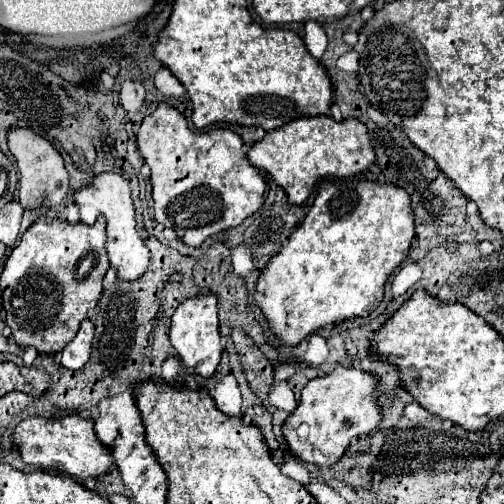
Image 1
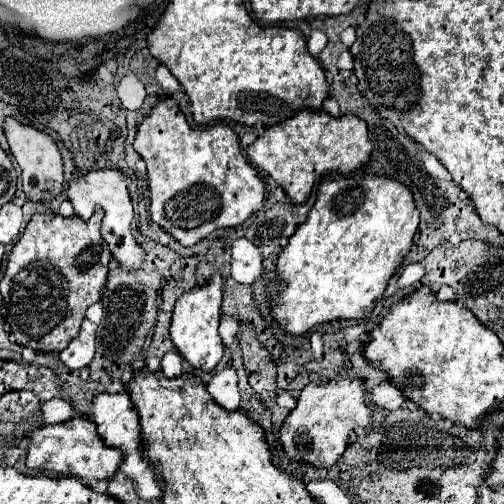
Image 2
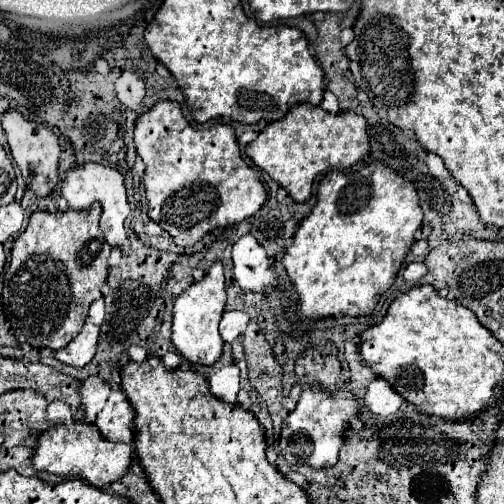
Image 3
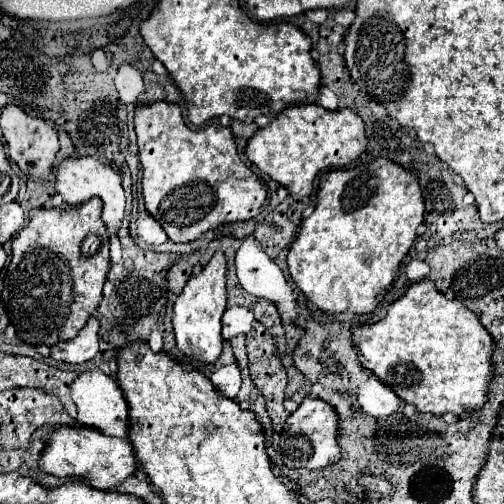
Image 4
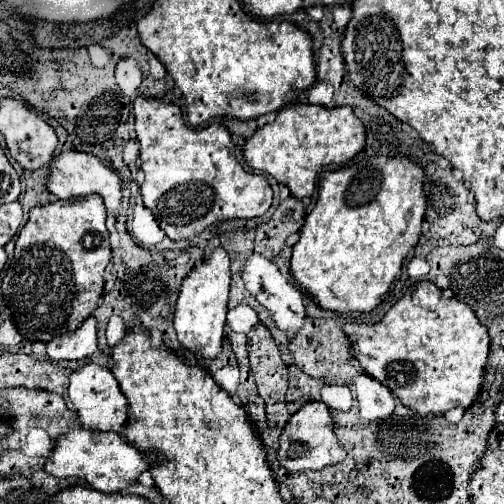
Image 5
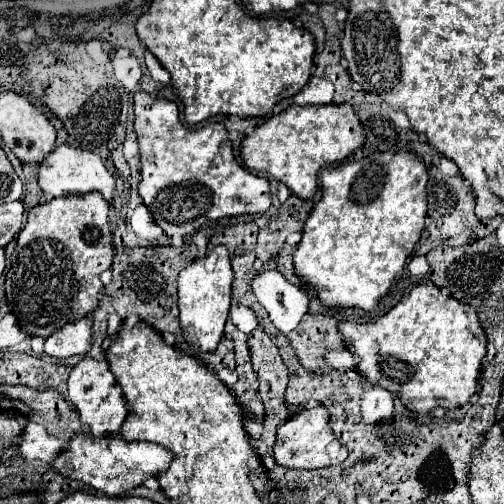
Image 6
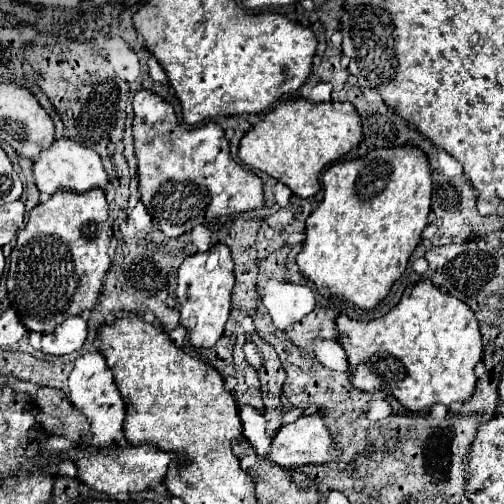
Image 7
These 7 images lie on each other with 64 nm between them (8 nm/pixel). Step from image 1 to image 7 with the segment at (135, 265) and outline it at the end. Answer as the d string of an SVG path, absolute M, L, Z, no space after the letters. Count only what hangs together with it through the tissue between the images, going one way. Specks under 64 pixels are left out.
M58 138L48 148L44 148L44 152L40 152L38 160L34 160L32 170L34 170L36 186L44 194L54 194L58 188L66 188L72 192L86 192L96 186L104 188L106 182L110 180L102 168L100 156L94 150L82 146L74 140L68 140L68 138Z

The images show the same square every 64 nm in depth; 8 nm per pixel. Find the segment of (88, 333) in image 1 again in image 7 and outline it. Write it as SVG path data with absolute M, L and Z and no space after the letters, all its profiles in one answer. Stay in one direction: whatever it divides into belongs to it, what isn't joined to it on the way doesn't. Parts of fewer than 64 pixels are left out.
M68 316L64 324L56 326L54 332L42 336L42 352L62 356L72 354L74 350L82 348L88 334L88 326L80 316Z

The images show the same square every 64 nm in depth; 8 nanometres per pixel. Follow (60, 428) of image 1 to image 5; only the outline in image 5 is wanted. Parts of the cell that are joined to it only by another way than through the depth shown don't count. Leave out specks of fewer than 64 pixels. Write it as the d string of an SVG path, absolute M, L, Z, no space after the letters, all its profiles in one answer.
M72 430L68 436L60 436L52 456L46 460L44 470L56 478L82 478L94 490L114 494L126 490L138 480L144 470L164 462L160 452L144 452L134 444L126 442L114 432L92 432L92 430Z

